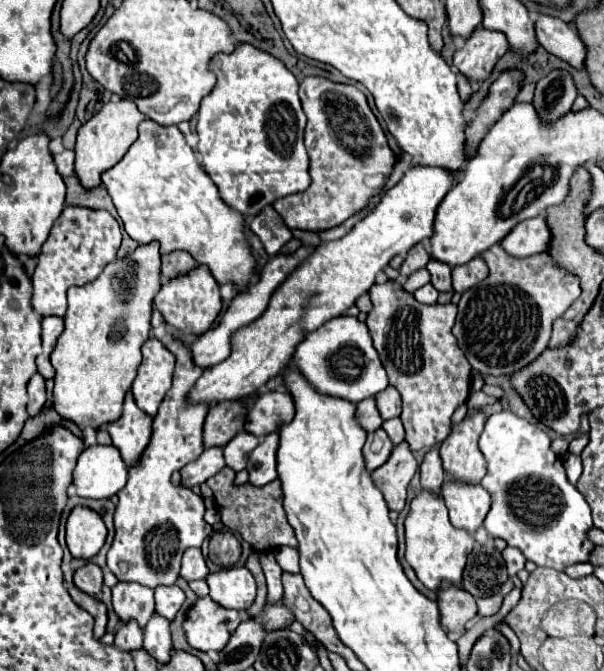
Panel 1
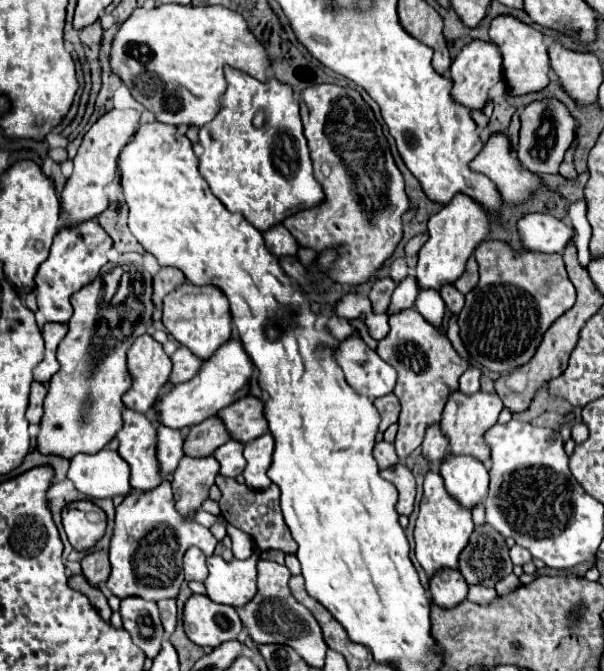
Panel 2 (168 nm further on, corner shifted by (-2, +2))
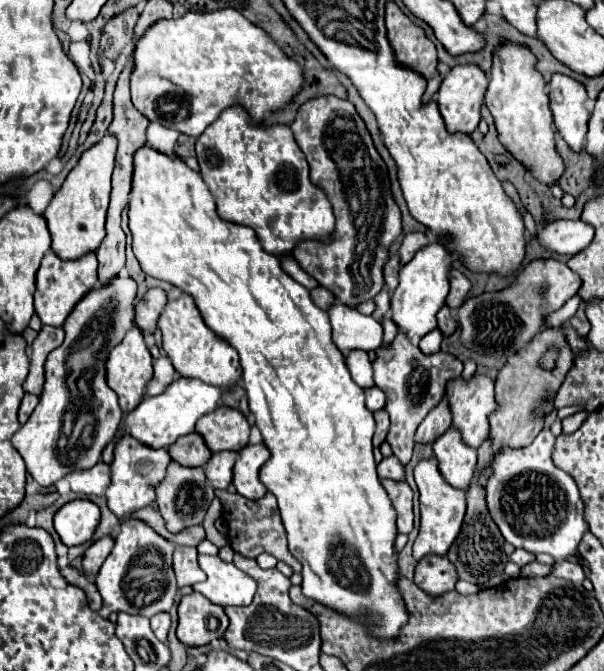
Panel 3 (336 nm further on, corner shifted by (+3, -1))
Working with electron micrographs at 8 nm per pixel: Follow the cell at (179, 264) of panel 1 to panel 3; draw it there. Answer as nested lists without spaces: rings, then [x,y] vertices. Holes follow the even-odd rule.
[[[151,288],[135,306],[135,326],[145,334],[153,334],[157,328],[157,318],[163,312],[167,294],[161,288]]]

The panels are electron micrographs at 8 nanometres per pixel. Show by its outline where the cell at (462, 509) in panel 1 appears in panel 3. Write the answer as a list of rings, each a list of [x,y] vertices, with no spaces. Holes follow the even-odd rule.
[[[453,426],[443,436],[439,436],[439,440],[435,440],[433,450],[439,460],[439,470],[443,478],[451,486],[467,490],[477,466],[477,450],[467,448]]]

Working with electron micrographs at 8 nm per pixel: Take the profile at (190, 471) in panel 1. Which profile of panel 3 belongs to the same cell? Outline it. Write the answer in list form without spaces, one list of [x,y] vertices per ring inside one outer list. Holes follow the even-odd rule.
[[[177,462],[169,464],[167,476],[159,482],[159,486],[155,488],[155,494],[157,494],[159,512],[161,512],[163,520],[165,520],[165,528],[169,532],[173,532],[173,534],[181,532],[183,528],[201,524],[211,500],[215,498],[213,488],[205,478],[203,468],[185,468],[181,464],[177,464]]]

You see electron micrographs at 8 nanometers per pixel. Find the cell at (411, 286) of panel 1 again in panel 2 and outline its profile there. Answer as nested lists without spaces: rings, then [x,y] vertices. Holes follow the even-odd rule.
[[[408,275],[406,279],[402,279],[398,285],[396,285],[396,291],[392,295],[392,303],[390,303],[390,313],[396,313],[396,309],[408,309],[414,305],[416,297],[420,293],[420,287],[418,287],[418,281],[414,275]]]

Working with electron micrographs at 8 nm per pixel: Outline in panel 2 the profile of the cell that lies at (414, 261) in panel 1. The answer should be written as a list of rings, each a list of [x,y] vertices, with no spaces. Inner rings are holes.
[[[420,233],[416,237],[412,237],[408,243],[406,243],[406,263],[410,269],[416,267],[416,257],[418,257],[418,251],[422,249],[422,245],[428,241],[428,233]]]

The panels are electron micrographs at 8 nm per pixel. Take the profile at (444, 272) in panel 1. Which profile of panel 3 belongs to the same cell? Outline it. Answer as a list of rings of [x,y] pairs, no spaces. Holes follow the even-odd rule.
[[[447,306],[439,310],[437,322],[439,322],[439,330],[441,330],[443,336],[451,336],[455,332],[455,328],[457,328],[457,322],[451,316],[451,308],[447,308]]]

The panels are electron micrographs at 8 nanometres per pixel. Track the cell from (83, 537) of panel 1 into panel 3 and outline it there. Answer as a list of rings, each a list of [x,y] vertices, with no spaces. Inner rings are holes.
[[[71,500],[55,514],[55,530],[65,546],[79,546],[91,540],[99,516],[97,504],[89,500]]]

